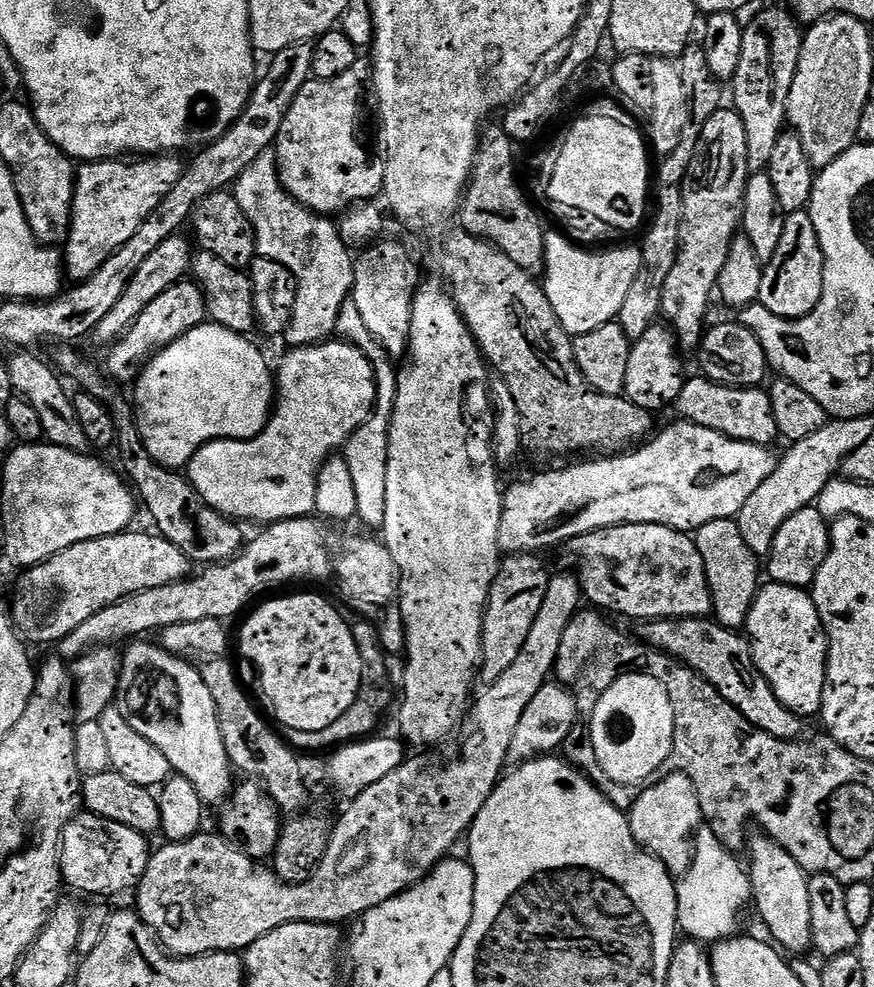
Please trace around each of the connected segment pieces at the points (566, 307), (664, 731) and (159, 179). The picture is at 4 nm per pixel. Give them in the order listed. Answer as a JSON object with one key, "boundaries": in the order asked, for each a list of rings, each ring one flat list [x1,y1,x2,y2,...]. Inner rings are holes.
{"boundaries":[[[549,231,544,238,542,287,558,322,575,338,613,323,622,310,622,302,634,278,642,270,642,251,636,248,612,248,609,252,587,252,571,244,560,232]],[[641,672,622,675,603,692,588,719,588,726,596,753,603,760,606,778,618,782,619,785,638,786,649,781,654,773,661,771,675,746,673,742,673,735,676,733,675,713,666,688,652,675],[615,720,626,722,627,731,622,738,612,732,611,727]],[[176,154,151,158,94,160,75,169,72,182,72,221,68,239,62,245,62,268,67,279,83,282,90,278,119,248,126,246,138,226,158,210,158,202,174,190,174,182,184,172,185,161]]]}

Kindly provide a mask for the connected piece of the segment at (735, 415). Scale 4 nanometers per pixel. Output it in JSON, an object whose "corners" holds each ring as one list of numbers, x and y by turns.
{"corners":[[696,374,696,377,685,379,680,396,674,405,675,411,680,411,679,415,685,420,694,422,698,426,706,426,710,430,718,430,723,436,730,437,731,440,741,440,751,444,763,444,765,446,775,445,780,431,774,422,774,406,770,402,767,391,763,387,759,388,731,388,722,386,718,382,708,379,703,374]]}

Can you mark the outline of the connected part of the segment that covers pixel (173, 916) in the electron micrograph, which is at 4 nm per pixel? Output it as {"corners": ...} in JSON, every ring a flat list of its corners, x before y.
{"corners":[[553,575,546,586,542,610,538,610,538,618,534,618,534,626,530,626,530,634,526,637,526,646,522,646,522,654,518,654,518,659,502,673,502,678,487,685,483,689,485,692,471,701,462,721,464,740,468,743,464,748,464,760,427,760,424,756,416,756,412,760,411,757,405,759,398,770,390,770,386,778,374,782,374,786,362,790,362,794,351,797,347,801,348,809,331,829,326,854,310,880,301,884,285,884,267,863,253,860,215,831,202,830,197,836,182,842,161,843,161,848,149,855,146,874,142,874,140,883,134,889,134,908,140,921,158,934,165,952,174,956,240,952,258,942,262,934,270,934,270,930,290,922,340,926,343,920,355,921,374,906,382,906,382,902,415,886,435,864,451,853,448,851,459,840,461,843,474,818,478,818,478,810,486,806,486,798,490,798,505,775,514,730,518,730,518,722,522,722,522,714,526,714,526,706,530,706,534,694,549,683,558,650,562,650,562,634,566,634,566,626,581,608,579,579,575,575]]}

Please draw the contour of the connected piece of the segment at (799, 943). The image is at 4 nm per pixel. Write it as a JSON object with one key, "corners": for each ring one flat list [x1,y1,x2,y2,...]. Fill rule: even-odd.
{"corners":[[756,834,753,840,751,837,747,841,746,848,749,853,752,851,752,868,750,864,750,879,752,882,751,903,754,905,754,908,756,904,756,912,760,915,761,922,768,927,769,934,773,936,771,939,785,953,809,951,812,948,809,873,804,872,802,866,798,866,798,862,794,862,794,858,790,858,790,854,786,854,786,850,782,850,782,846,778,846,778,842,774,842,763,834]]}

